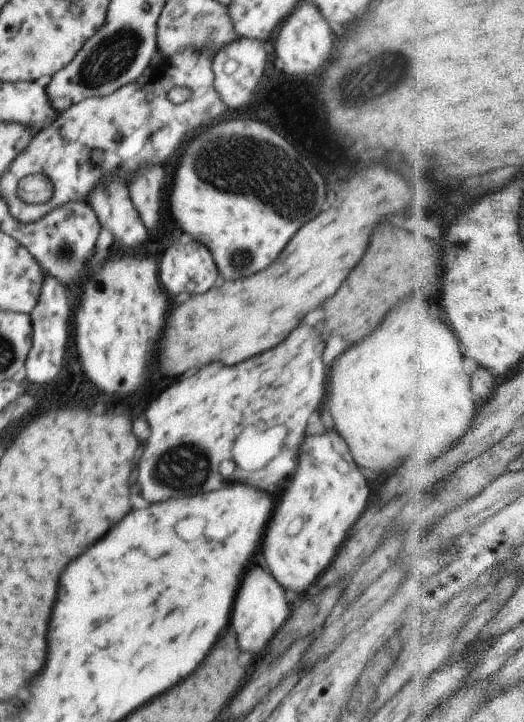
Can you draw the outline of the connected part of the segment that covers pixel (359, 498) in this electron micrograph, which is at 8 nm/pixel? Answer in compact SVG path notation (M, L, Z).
M326 432L322 436L306 436L300 450L298 468L278 500L262 546L262 556L272 576L280 582L280 586L284 586L285 590L296 592L300 597L305 594L336 558L338 548L346 540L356 520L366 510L368 498L370 498L368 484L364 480L364 474L358 470L344 438L338 436L336 432Z

